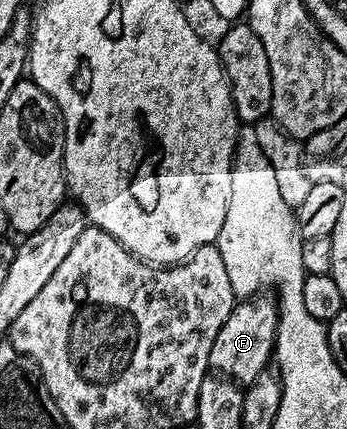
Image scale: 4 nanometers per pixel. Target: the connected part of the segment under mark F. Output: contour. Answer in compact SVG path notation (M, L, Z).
M258 291L234 304L227 323L219 327L219 335L215 335L215 344L211 347L210 370L236 381L242 387L255 383L255 375L270 368L275 357L279 305L272 296L264 297L263 294Z

